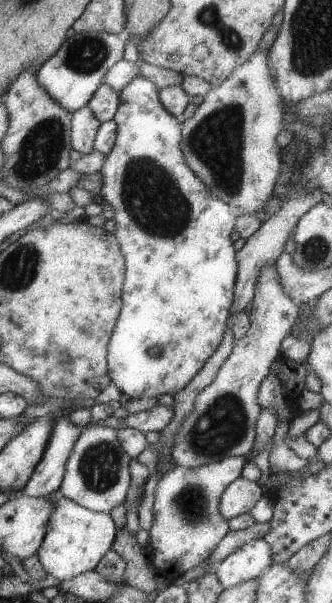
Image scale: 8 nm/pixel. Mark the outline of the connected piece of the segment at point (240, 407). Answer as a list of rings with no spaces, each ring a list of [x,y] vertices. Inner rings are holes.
[[[268,264],[256,276],[254,296],[251,301],[252,310],[250,310],[249,314],[249,326],[244,332],[244,336],[234,341],[232,351],[227,358],[224,358],[224,362],[220,364],[214,380],[196,394],[190,414],[186,414],[184,420],[174,430],[170,456],[176,467],[195,468],[206,466],[206,464],[216,464],[224,457],[246,456],[254,445],[256,420],[258,420],[258,414],[262,410],[258,400],[256,400],[260,382],[269,374],[270,365],[276,354],[279,353],[280,342],[287,335],[292,322],[294,322],[299,312],[299,306],[282,292],[274,266],[275,264]]]

